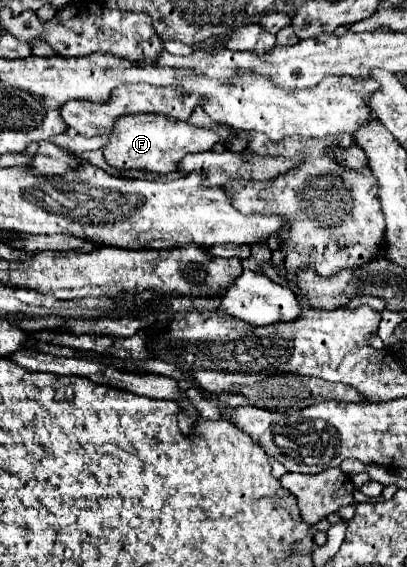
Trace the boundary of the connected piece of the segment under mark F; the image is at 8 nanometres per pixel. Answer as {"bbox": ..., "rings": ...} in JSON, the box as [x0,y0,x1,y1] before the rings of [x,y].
{"bbox":[104,114,224,174],"rings":[[[136,114],[116,120],[110,132],[110,144],[104,148],[104,156],[106,162],[116,168],[170,174],[178,168],[178,162],[186,154],[208,152],[220,144],[224,144],[224,140],[212,130],[198,128],[188,122],[178,122],[174,118],[166,118],[164,114]]]}

